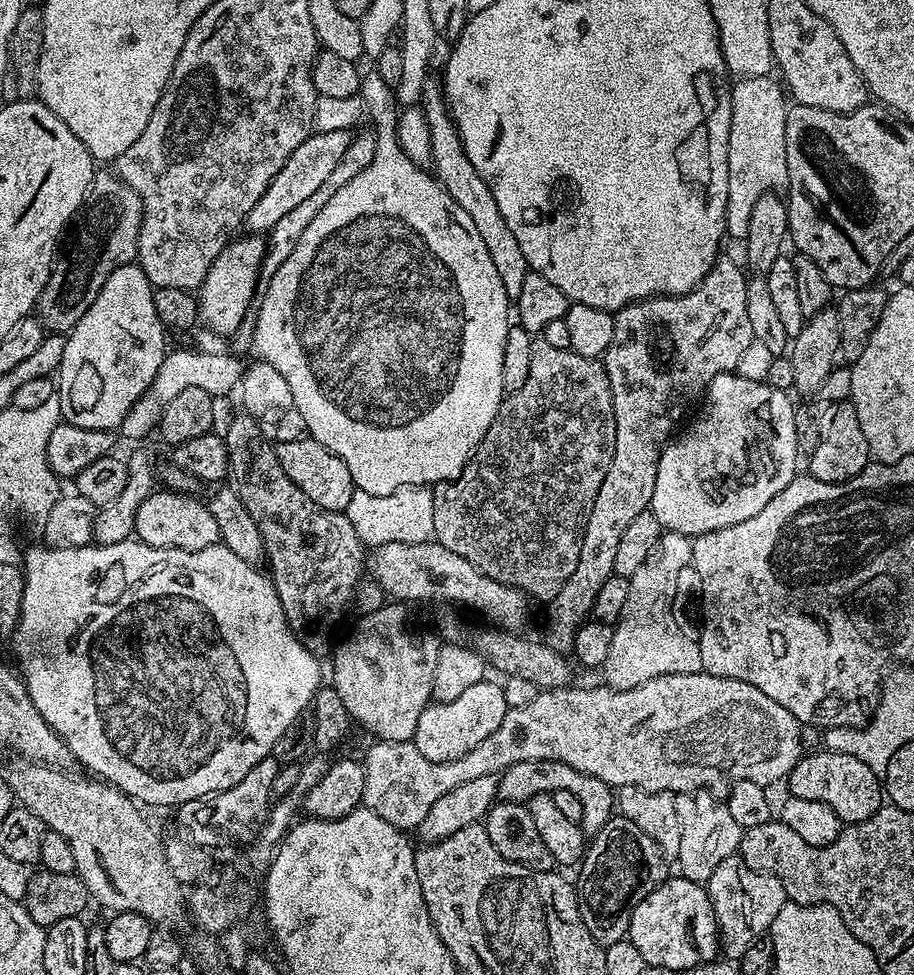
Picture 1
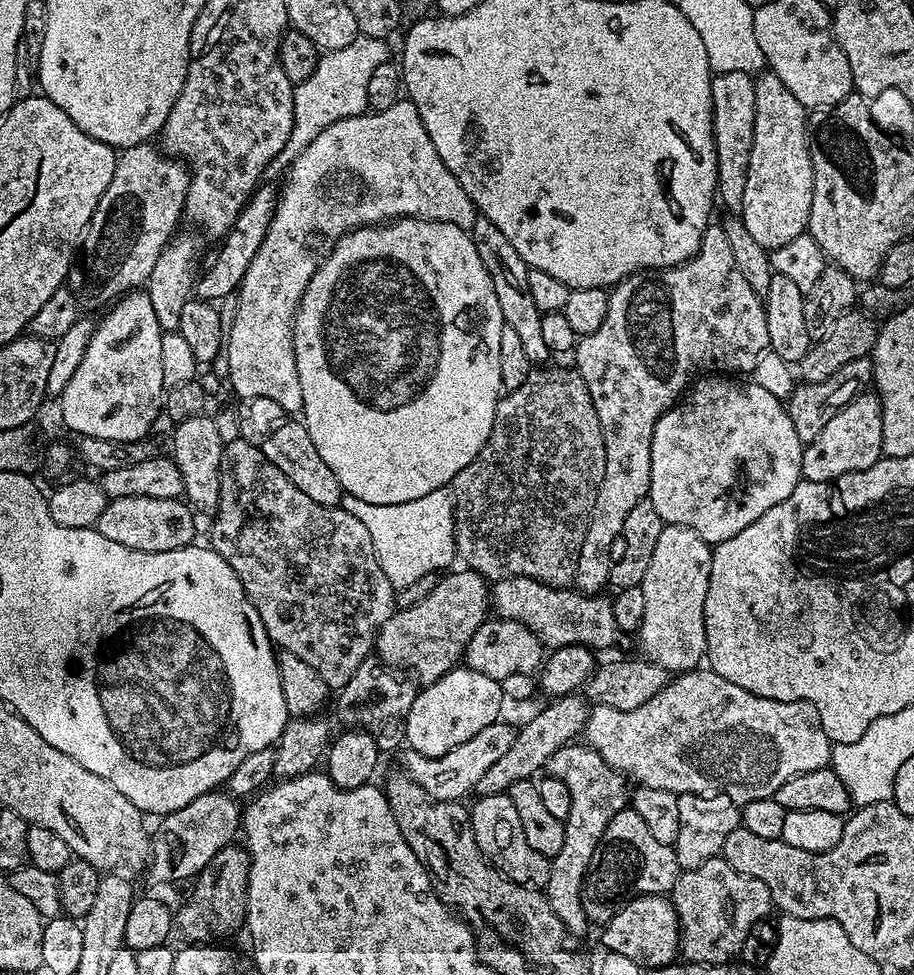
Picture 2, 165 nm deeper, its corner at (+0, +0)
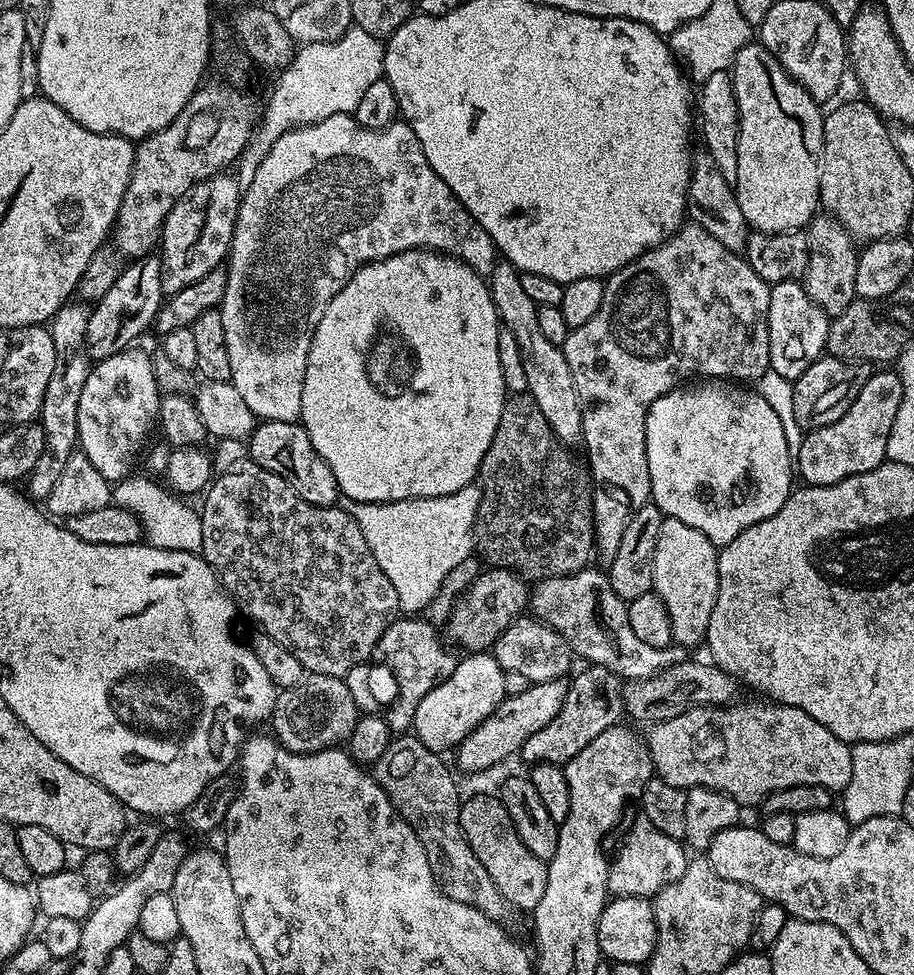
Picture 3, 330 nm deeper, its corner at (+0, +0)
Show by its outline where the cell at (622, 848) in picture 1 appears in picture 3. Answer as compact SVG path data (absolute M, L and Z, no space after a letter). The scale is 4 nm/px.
M643 818L637 820L637 824L629 830L620 853L617 854L616 860L614 856L608 870L608 890L613 897L655 897L657 892L670 886L670 882L678 882L678 878L682 878L682 870L686 870L690 859L681 841L662 834L662 830L654 826L654 822Z

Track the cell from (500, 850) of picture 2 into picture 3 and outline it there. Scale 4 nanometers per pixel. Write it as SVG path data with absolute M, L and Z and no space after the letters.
M480 792L469 800L467 797L460 806L460 829L464 831L470 850L474 850L478 862L482 862L482 866L486 868L486 874L490 874L501 901L505 905L508 903L521 908L524 914L531 913L538 906L538 902L542 902L542 894L546 894L548 866L545 861L534 858L530 850L526 850L522 838L518 838L518 830L514 830L514 822L510 822L510 814L506 814L506 806L502 806L499 795L487 796Z

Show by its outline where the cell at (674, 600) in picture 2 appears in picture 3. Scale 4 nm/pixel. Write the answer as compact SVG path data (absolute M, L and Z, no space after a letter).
M664 517L662 526L658 526L658 542L654 546L654 578L652 587L656 595L664 600L666 610L672 623L672 639L677 645L689 650L695 649L695 644L705 643L710 614L714 614L714 602L718 598L718 558L717 545L702 534L702 530L694 530L694 526L686 526L686 522L678 522L678 518Z

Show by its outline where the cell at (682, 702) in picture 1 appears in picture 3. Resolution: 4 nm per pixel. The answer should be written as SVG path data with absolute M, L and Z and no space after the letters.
M768 702L765 705L765 708L756 704L750 704L746 708L736 708L737 706L695 708L686 714L678 714L678 718L670 718L669 720L653 723L649 727L652 729L646 732L646 743L652 755L652 766L655 775L659 779L670 782L670 786L678 786L685 790L689 788L713 788L734 797L736 803L741 806L747 806L747 804L759 805L764 797L769 796L772 792L786 790L790 786L822 786L829 790L844 789L850 782L850 774L852 773L852 750L847 742L838 739L834 734L830 734L830 730L826 730L826 726L822 726L822 722L810 718L810 714L806 714L806 710L791 708L789 704L778 704L775 702Z

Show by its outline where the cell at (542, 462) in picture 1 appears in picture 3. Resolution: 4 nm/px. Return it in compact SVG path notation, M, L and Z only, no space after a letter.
M512 394L507 397L502 406L502 418L498 418L498 430L494 430L494 438L490 450L486 450L484 461L480 463L479 479L482 481L482 495L480 509L476 515L476 539L474 548L477 553L493 568L511 568L526 578L539 582L546 576L569 576L589 567L591 556L594 556L594 523L592 521L592 501L590 492L584 489L580 476L574 465L568 461L565 445L557 440L550 430L546 418L542 418L542 410L534 402L534 398L527 394Z

